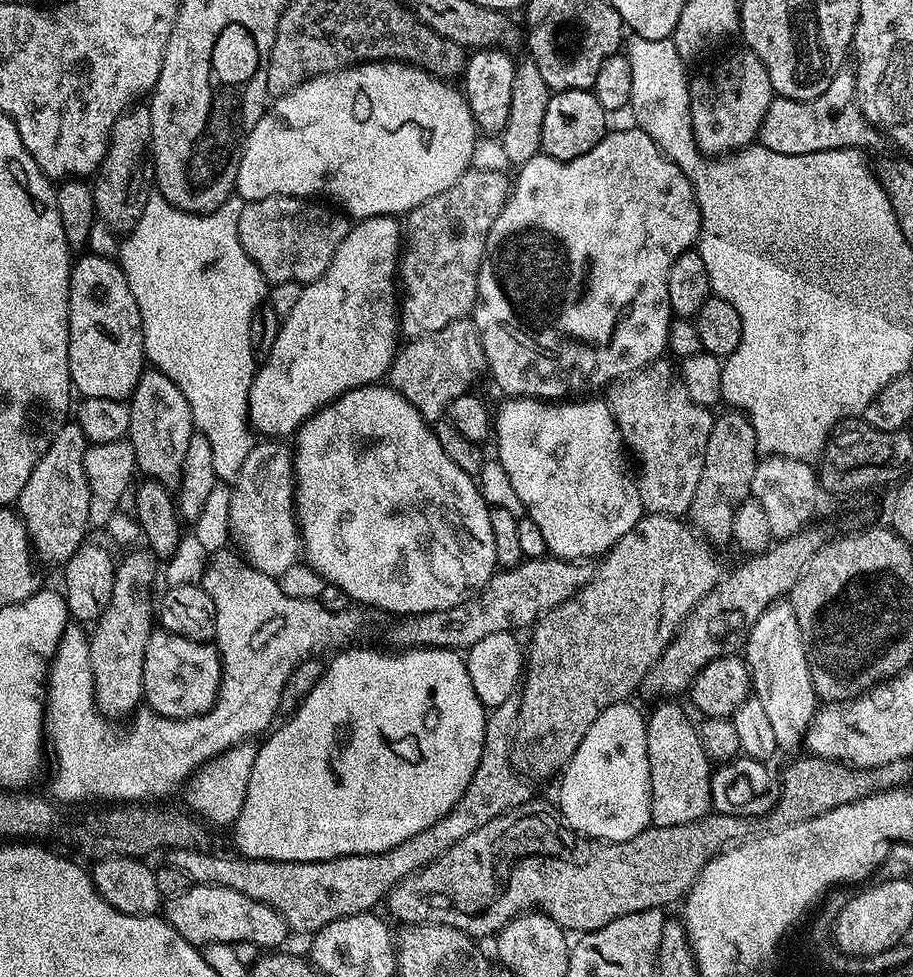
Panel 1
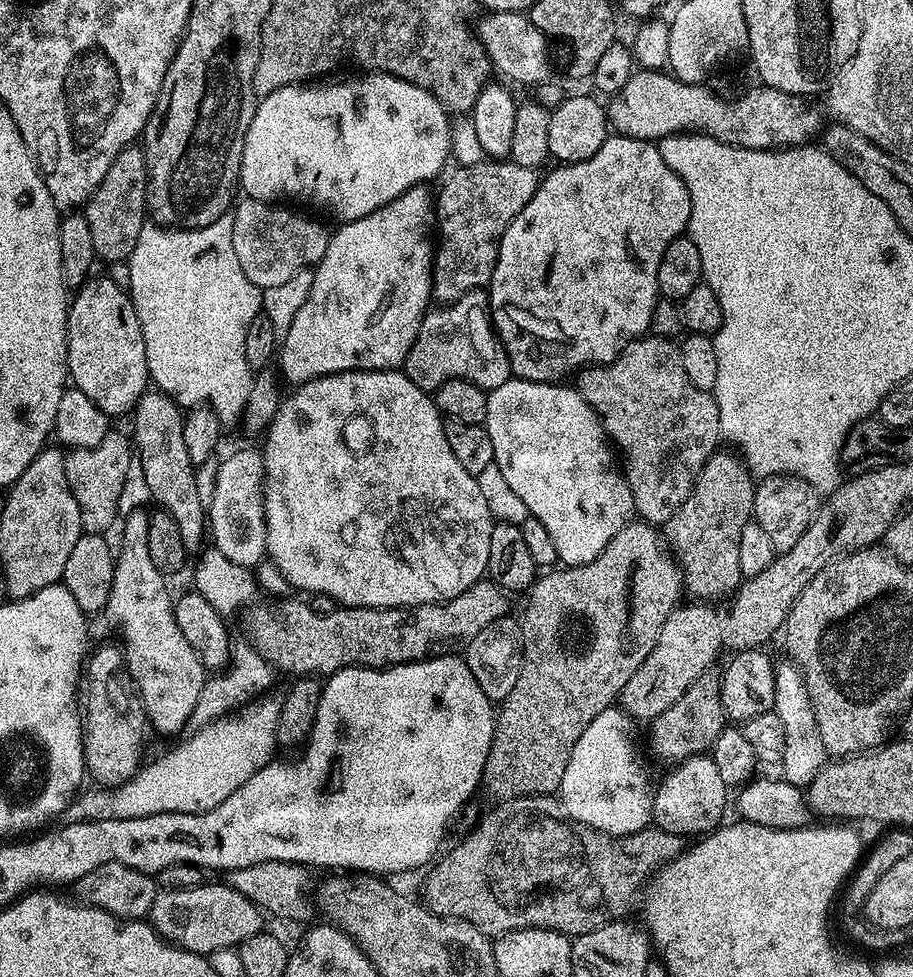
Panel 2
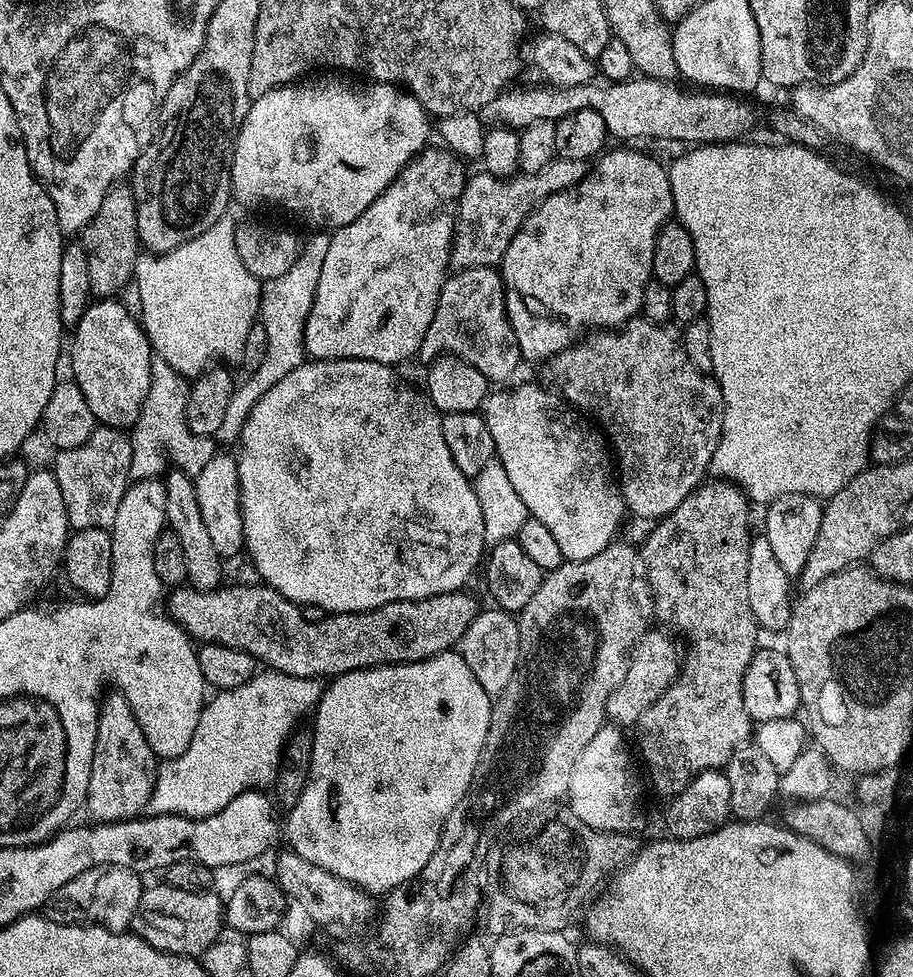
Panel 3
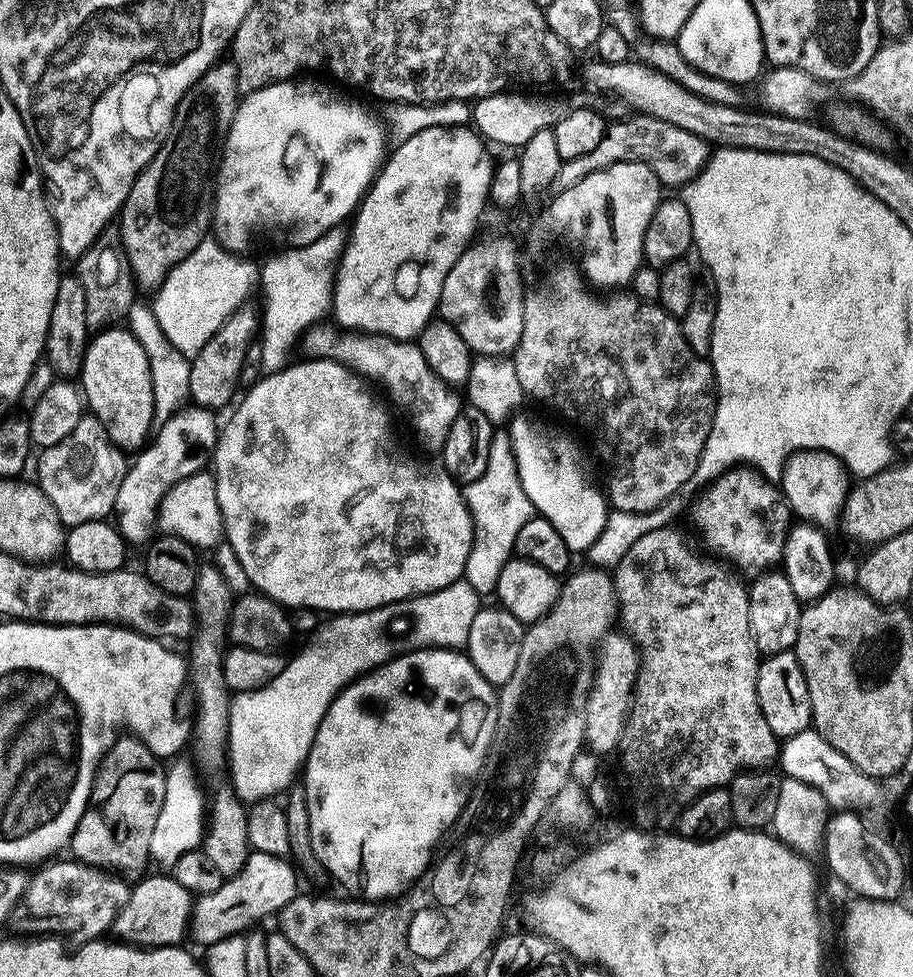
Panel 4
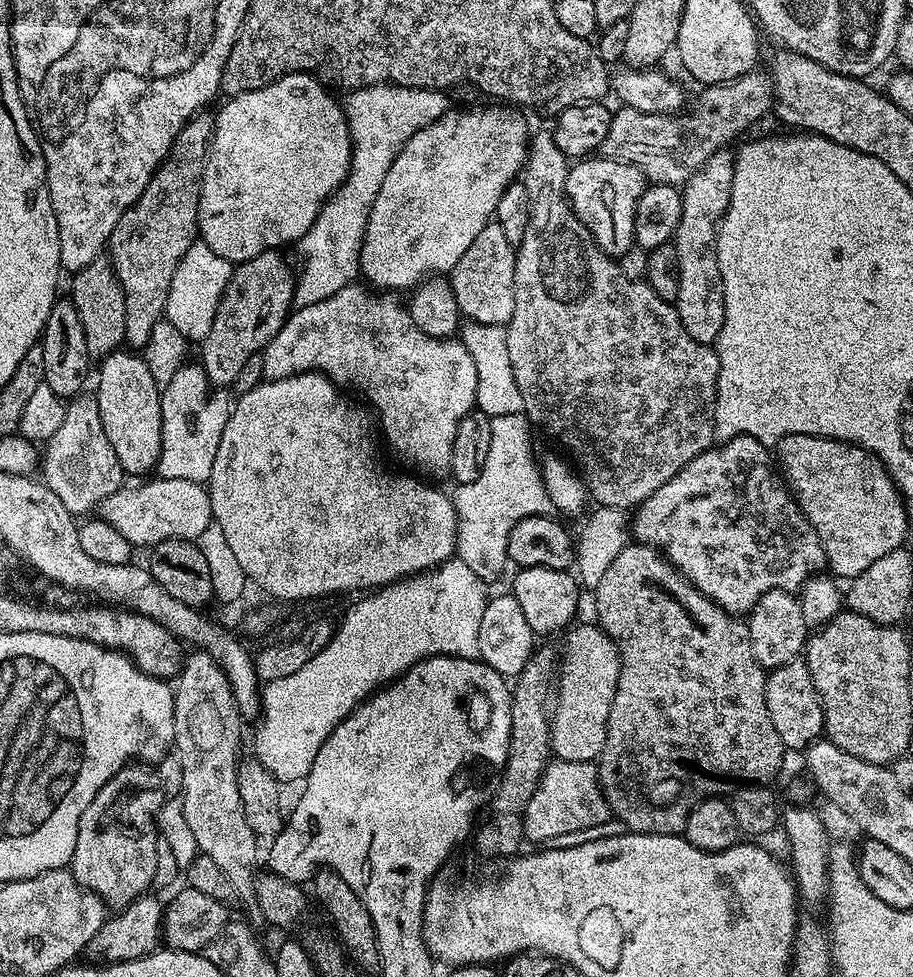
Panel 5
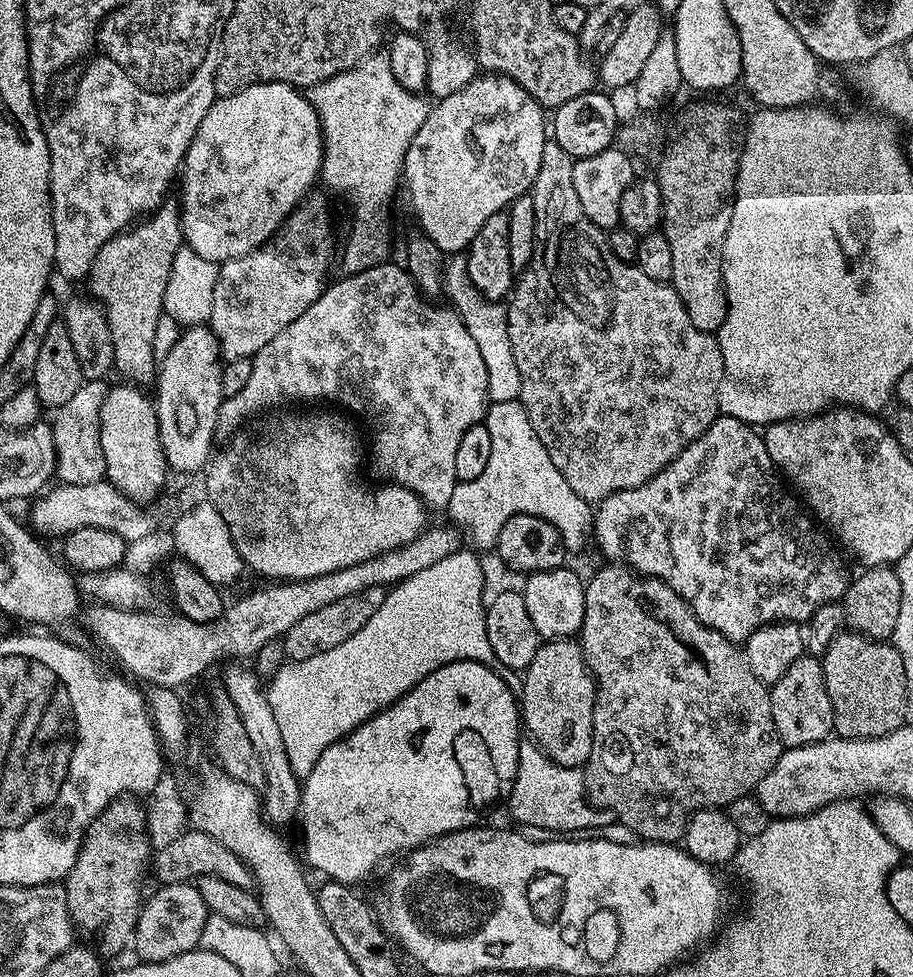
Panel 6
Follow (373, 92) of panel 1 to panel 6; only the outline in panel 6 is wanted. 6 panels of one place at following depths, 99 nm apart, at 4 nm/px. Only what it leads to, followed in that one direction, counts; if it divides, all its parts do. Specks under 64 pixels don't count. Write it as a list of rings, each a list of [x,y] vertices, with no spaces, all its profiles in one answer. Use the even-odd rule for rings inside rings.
[[[282,82],[255,84],[212,103],[194,134],[178,173],[184,244],[218,266],[262,246],[313,191],[324,167],[324,136],[314,106],[301,89]]]

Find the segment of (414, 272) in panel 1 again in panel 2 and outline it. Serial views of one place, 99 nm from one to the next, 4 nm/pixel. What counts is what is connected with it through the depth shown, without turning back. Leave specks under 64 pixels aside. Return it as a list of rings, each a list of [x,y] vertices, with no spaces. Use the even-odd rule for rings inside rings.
[[[485,158],[480,164],[457,167],[456,173],[437,191],[434,202],[437,242],[432,269],[433,299],[447,306],[462,294],[483,289],[494,270],[498,246],[506,226],[530,202],[542,176],[530,166],[518,166],[511,159]]]

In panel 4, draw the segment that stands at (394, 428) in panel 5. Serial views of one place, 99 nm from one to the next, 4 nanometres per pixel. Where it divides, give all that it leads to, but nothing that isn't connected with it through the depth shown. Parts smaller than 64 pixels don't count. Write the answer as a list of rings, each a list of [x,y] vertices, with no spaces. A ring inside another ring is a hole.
[[[335,323],[313,324],[302,337],[303,355],[318,360],[337,360],[354,369],[369,381],[381,384],[388,391],[387,399],[397,404],[408,415],[416,440],[424,448],[443,449],[446,434],[460,413],[462,396],[455,392],[449,381],[438,378],[426,362],[419,343],[411,340],[395,340],[389,336],[353,334],[341,330]]]

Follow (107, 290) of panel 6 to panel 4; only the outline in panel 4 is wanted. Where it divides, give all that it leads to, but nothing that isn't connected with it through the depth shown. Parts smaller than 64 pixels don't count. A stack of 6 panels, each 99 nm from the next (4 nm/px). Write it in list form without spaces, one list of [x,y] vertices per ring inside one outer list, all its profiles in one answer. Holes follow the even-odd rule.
[[[218,62],[178,102],[168,138],[154,154],[151,162],[144,167],[142,174],[130,186],[130,194],[120,209],[118,227],[120,245],[132,267],[132,278],[141,289],[155,290],[168,276],[168,272],[179,260],[186,258],[201,244],[210,232],[212,219],[212,197],[214,195],[214,165],[224,147],[230,126],[234,122],[236,106],[242,94],[236,88],[236,65],[232,62]]]

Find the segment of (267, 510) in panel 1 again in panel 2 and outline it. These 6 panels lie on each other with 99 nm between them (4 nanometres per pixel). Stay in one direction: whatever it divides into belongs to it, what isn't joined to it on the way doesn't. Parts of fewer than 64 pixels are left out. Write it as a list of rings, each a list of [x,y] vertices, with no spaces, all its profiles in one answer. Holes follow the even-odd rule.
[[[240,448],[226,458],[220,460],[217,474],[218,487],[213,492],[211,504],[206,508],[206,520],[210,525],[210,536],[214,539],[214,547],[222,550],[230,562],[238,562],[238,566],[255,569],[265,559],[268,543],[266,542],[266,518],[264,517],[264,458],[259,451],[252,448]]]

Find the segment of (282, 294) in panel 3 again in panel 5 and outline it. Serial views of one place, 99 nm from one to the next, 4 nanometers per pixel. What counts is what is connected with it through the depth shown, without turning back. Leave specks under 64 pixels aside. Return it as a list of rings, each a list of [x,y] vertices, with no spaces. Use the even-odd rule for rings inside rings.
[[[353,88],[345,96],[348,97],[343,97],[342,107],[352,139],[352,165],[348,177],[329,196],[318,218],[314,218],[314,226],[310,226],[308,233],[295,245],[294,251],[300,255],[300,268],[298,264],[295,273],[295,303],[301,308],[338,294],[338,290],[357,279],[360,247],[374,198],[403,146],[396,144],[396,140],[372,140],[372,96],[368,96],[365,88]]]

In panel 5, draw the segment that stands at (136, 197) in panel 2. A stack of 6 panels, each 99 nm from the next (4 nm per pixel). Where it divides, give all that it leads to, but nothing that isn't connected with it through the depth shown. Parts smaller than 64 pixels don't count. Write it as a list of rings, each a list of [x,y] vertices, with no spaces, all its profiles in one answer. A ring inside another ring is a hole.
[[[97,258],[71,277],[70,298],[82,318],[82,334],[86,334],[86,350],[93,361],[99,362],[125,343],[126,298],[116,277],[116,271],[107,259]]]

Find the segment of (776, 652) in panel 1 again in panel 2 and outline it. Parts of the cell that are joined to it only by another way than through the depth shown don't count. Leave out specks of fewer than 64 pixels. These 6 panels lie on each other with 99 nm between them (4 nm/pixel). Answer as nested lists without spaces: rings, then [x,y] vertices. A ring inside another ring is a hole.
[[[777,663],[774,674],[774,690],[776,691],[774,710],[784,730],[784,752],[780,756],[780,764],[782,769],[784,768],[782,778],[791,784],[807,786],[816,777],[820,767],[826,763],[826,753],[822,746],[822,734],[818,730],[818,722],[814,718],[814,706],[810,702],[810,694],[804,685],[804,675],[795,663],[787,663]]]

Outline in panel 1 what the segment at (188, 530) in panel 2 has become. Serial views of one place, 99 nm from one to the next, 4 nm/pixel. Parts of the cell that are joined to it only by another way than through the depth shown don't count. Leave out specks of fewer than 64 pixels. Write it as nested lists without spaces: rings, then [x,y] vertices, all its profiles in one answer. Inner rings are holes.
[[[145,370],[138,378],[138,386],[132,391],[128,409],[130,410],[130,426],[126,439],[136,455],[137,469],[141,473],[144,472],[143,475],[149,480],[156,480],[165,486],[175,485],[180,479],[182,458],[186,458],[186,446],[194,434],[190,402],[186,402],[186,394],[182,394],[182,390],[178,390],[178,386],[174,386],[174,382],[166,378],[166,374],[155,370]]]

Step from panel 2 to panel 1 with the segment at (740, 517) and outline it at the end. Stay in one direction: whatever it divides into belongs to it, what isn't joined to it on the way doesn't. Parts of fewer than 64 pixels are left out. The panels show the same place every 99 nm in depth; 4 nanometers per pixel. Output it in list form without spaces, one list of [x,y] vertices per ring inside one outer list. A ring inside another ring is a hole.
[[[739,410],[724,411],[728,412],[713,419],[710,438],[706,442],[702,478],[698,478],[698,490],[694,490],[694,502],[690,509],[691,527],[713,545],[728,544],[732,540],[735,512],[740,504],[749,499],[758,463],[756,435],[747,416]]]

